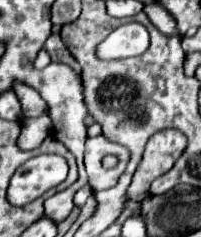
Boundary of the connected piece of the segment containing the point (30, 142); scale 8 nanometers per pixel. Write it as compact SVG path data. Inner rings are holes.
M41 115L37 119L23 119L23 129L17 139L17 147L23 151L33 151L49 135L51 135L51 119L47 115Z

